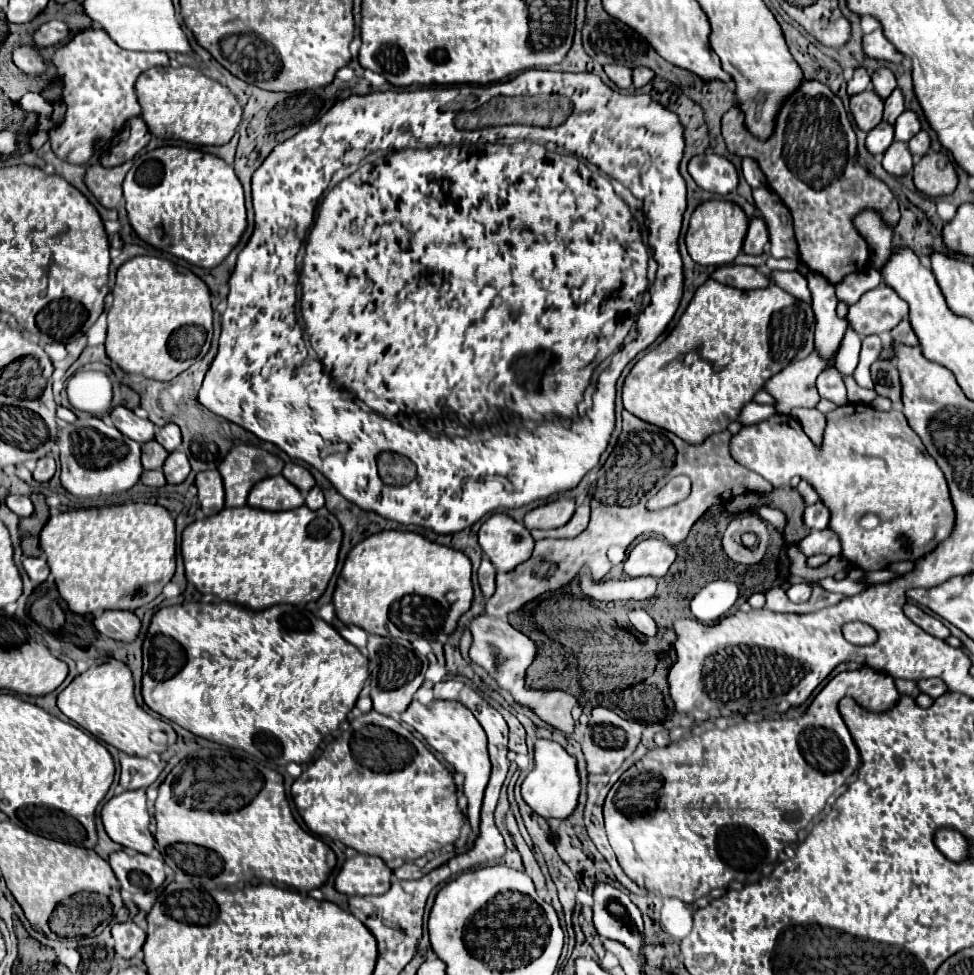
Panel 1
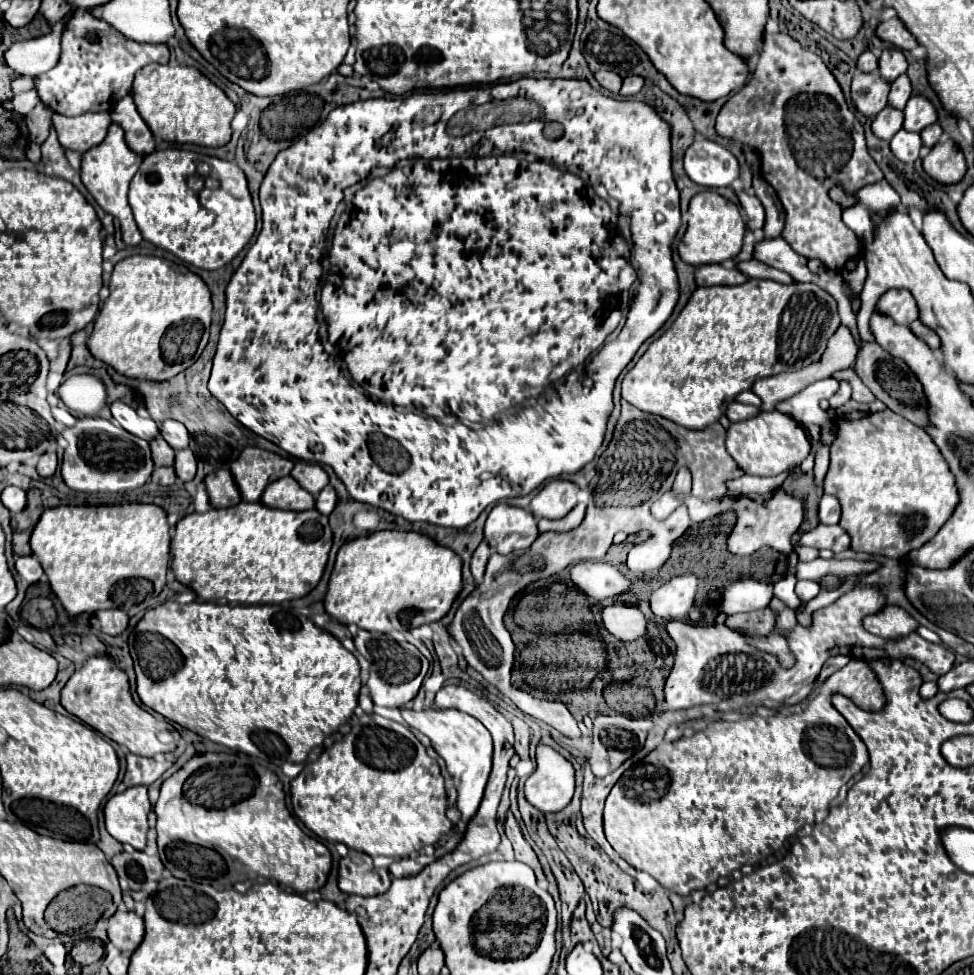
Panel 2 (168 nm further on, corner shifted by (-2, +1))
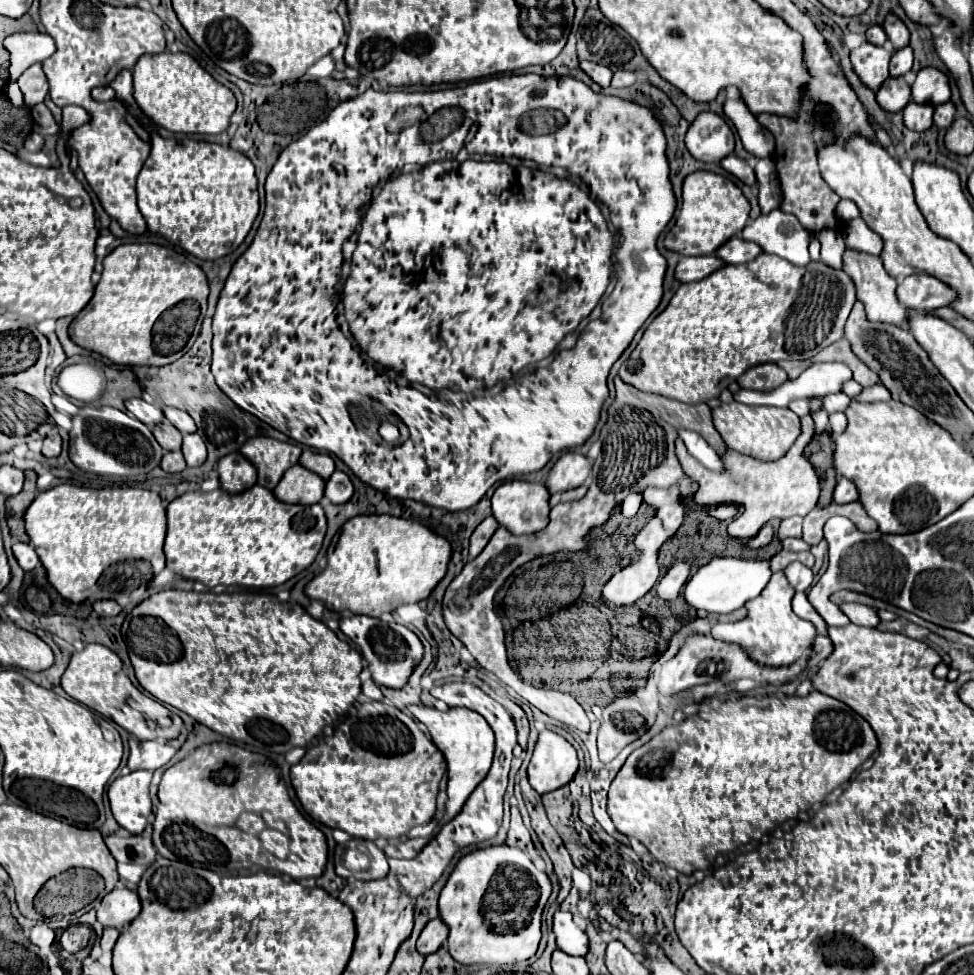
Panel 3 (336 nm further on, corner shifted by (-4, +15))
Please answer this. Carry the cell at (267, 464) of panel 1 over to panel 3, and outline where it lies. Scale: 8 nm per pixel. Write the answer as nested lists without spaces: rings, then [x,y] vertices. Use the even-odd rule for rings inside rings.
[[[260,435],[260,437],[252,437],[250,441],[246,441],[240,453],[244,453],[248,461],[256,465],[258,485],[266,489],[274,489],[278,481],[282,479],[282,475],[292,465],[298,463],[302,455],[302,447]]]

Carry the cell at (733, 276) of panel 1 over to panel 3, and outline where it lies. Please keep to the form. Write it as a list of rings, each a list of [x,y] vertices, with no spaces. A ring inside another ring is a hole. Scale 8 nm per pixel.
[[[714,255],[712,257],[680,257],[676,271],[674,271],[674,279],[680,283],[700,281],[724,265],[726,263],[722,263]]]

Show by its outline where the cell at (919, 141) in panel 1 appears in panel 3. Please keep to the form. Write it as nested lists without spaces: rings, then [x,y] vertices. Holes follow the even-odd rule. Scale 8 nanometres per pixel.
[[[952,101],[942,103],[942,105],[936,105],[936,109],[934,109],[934,123],[936,123],[940,129],[946,129],[946,127],[952,125],[954,115],[956,115],[956,107],[954,107]]]

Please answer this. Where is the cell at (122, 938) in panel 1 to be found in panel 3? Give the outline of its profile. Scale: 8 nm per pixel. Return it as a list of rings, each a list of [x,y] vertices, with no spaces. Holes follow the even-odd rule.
[[[116,887],[102,899],[96,911],[96,919],[102,925],[112,925],[116,929],[122,929],[122,925],[128,925],[134,917],[138,917],[138,913],[140,913],[138,893],[124,887]]]

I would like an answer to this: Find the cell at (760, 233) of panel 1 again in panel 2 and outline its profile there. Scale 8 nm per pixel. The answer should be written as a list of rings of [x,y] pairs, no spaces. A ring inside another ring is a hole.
[[[744,191],[738,193],[738,199],[740,199],[740,205],[742,205],[742,209],[744,209],[746,217],[748,217],[748,221],[746,221],[748,229],[750,231],[762,229],[764,227],[764,207],[762,207],[762,203],[756,197],[752,197],[752,195],[744,193]]]

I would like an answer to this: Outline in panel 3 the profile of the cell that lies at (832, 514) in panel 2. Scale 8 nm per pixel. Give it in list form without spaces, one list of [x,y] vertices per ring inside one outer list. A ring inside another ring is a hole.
[[[842,477],[836,485],[836,491],[834,491],[834,501],[836,503],[852,503],[858,499],[858,489],[852,481],[848,481],[846,477]]]

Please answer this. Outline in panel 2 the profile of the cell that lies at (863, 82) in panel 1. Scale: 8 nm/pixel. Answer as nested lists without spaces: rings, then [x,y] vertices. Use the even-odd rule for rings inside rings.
[[[870,51],[862,53],[862,55],[858,57],[858,61],[856,61],[856,69],[858,69],[860,73],[872,73],[876,67],[878,67],[878,59],[876,59],[876,55],[870,53]]]

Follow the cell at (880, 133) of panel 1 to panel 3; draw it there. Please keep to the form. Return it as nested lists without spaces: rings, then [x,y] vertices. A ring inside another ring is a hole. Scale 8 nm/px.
[[[888,77],[878,89],[876,99],[882,105],[882,109],[890,113],[902,111],[910,101],[910,85],[904,77]]]

